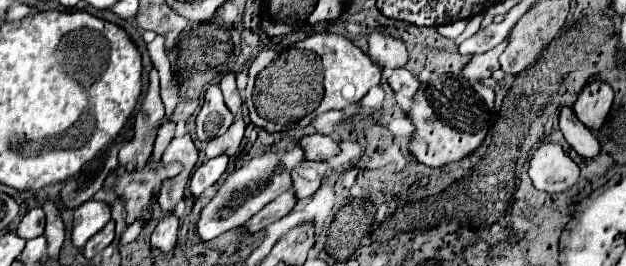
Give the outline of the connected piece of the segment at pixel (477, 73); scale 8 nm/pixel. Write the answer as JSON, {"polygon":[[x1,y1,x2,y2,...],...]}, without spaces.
{"polygon":[[504,40,502,44,498,44,496,48,484,52,484,54,472,56,470,62,462,68,462,78,470,80,470,82,482,82,482,84,484,84,484,82,492,76,492,72,500,68,498,58,500,58,506,42,508,42,508,40]]}

